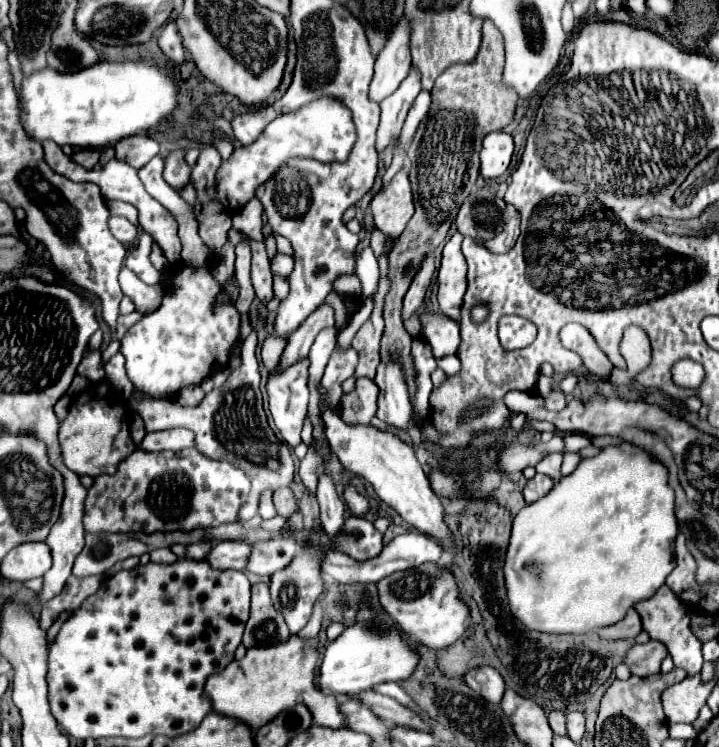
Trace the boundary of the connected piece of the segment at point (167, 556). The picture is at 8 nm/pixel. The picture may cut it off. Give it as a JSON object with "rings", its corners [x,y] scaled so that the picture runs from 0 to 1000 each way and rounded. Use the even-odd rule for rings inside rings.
{"rings":[[[220,734],[220,736],[209,739],[209,750],[211,752],[223,752],[223,755],[239,755],[239,752],[248,750],[248,744],[239,742],[234,734]]]}

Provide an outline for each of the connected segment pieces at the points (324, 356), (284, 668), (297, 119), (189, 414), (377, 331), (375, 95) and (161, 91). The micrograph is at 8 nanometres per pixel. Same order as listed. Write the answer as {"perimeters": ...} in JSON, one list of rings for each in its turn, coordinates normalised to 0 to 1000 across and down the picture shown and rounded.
{"perimeters":[[[[451,439],[442,450],[439,450],[439,455],[437,455],[437,461],[434,461],[434,469],[431,469],[431,474],[428,474],[428,479],[431,479],[431,506],[428,506],[428,519],[431,519],[431,562],[434,562],[434,568],[437,568],[437,581],[442,581],[442,573],[448,573],[448,565],[442,562],[442,522],[439,522],[439,514],[445,511],[445,506],[448,506],[448,498],[451,498],[451,490],[453,490],[453,485],[456,485],[456,479],[459,479],[459,474],[462,474],[462,469],[465,469],[465,463],[467,463],[467,447],[470,447],[470,442],[467,439]]],[[[406,851],[398,862],[376,865],[376,867],[345,867],[337,884],[323,884],[309,900],[295,902],[287,910],[284,929],[295,940],[295,950],[300,956],[337,964],[350,977],[373,969],[392,950],[406,948],[420,932],[423,942],[434,953],[434,967],[439,972],[476,975],[478,961],[473,961],[470,940],[459,929],[439,924],[437,918],[437,897],[442,889],[442,857],[420,857]]],[[[442,131],[428,142],[409,150],[389,153],[362,185],[345,195],[328,195],[317,214],[309,214],[300,230],[300,265],[317,286],[328,286],[356,260],[356,252],[367,246],[398,214],[403,212],[437,212],[442,217],[478,217],[495,190],[495,169],[490,150],[467,131]]],[[[348,444],[334,463],[337,490],[320,501],[312,517],[298,519],[287,527],[278,544],[256,546],[242,535],[214,535],[195,522],[184,525],[184,546],[200,560],[203,576],[231,576],[231,573],[261,573],[273,581],[273,600],[292,613],[320,616],[334,624],[348,645],[350,659],[339,683],[334,683],[334,696],[348,696],[359,688],[359,672],[367,656],[384,659],[392,651],[403,651],[409,643],[409,616],[401,597],[384,586],[378,573],[370,565],[370,554],[364,546],[364,525],[362,525],[362,498],[356,482],[359,452],[356,444]]],[[[540,340],[526,343],[526,356],[529,356],[529,375],[526,375],[526,386],[517,394],[517,404],[520,404],[520,415],[515,420],[515,426],[501,436],[501,442],[495,444],[492,455],[490,455],[490,466],[501,474],[501,485],[495,493],[495,506],[517,506],[523,503],[523,493],[529,487],[529,450],[531,450],[531,439],[534,439],[534,428],[531,428],[531,415],[534,415],[534,399],[540,394],[542,386],[542,375],[540,375]]],[[[556,27],[556,35],[545,40],[540,62],[529,67],[520,86],[520,104],[515,110],[515,134],[531,137],[540,126],[548,126],[551,118],[570,96],[570,72],[567,72],[567,29]]],[[[134,83],[108,96],[78,96],[61,91],[31,104],[31,120],[25,126],[28,166],[42,187],[75,187],[83,195],[97,193],[106,198],[142,198],[189,177],[203,177],[223,161],[234,158],[248,142],[245,126],[245,107],[206,83]]]]}

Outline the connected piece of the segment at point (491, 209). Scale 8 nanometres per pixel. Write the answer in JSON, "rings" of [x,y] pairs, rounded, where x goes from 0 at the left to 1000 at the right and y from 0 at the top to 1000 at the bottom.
{"rings":[[[662,252],[648,268],[645,276],[637,284],[634,292],[634,303],[637,311],[645,316],[654,316],[656,321],[662,321],[665,327],[676,329],[684,340],[704,340],[720,321],[723,313],[723,286],[712,273],[704,273],[698,265],[684,262],[684,268],[679,268],[673,252]]]}

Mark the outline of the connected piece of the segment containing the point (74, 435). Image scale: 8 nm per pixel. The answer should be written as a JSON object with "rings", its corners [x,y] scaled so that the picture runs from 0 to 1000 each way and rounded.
{"rings":[[[145,509],[131,511],[128,517],[131,522],[117,522],[100,535],[95,557],[83,568],[83,581],[81,581],[89,621],[111,637],[159,635],[164,621],[172,613],[178,613],[189,600],[178,576],[178,557],[172,544],[164,544],[159,535],[150,533],[150,517],[145,514]]]}

